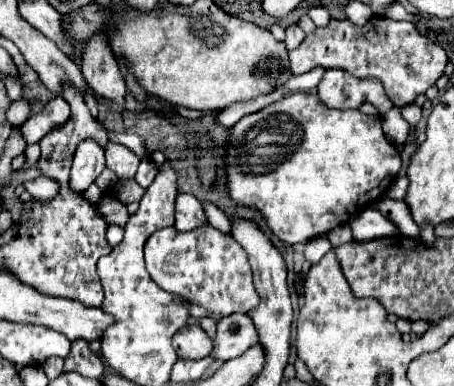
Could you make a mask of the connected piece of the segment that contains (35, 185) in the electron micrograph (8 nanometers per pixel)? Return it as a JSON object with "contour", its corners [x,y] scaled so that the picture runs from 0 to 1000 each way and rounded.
{"contour":[[[81,459],[81,464],[59,464],[51,469],[51,484],[73,505],[77,521],[112,521],[126,500],[126,474],[108,459]]]}

